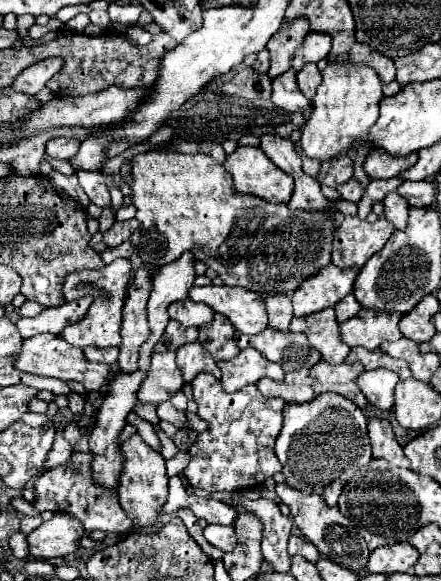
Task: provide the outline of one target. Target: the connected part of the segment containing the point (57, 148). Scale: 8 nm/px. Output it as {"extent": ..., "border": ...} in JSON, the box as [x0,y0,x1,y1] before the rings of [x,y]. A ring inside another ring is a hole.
{"extent":[47,138,79,162],"border":[[[55,138],[55,140],[49,140],[47,144],[47,154],[51,158],[65,160],[65,162],[69,162],[77,154],[77,150],[79,150],[79,142],[69,138]]]}

